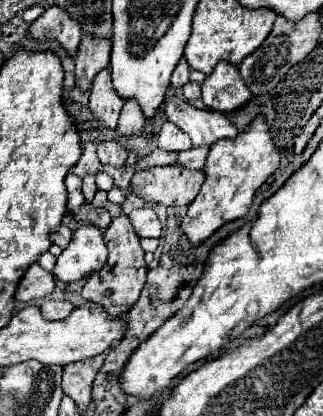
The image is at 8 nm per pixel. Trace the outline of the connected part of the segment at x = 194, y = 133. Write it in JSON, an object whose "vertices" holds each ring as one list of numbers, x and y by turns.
{"vertices":[[169,95,163,101,163,111,171,123,175,123,181,131,185,131,191,139,193,145,213,145,215,141,223,137,237,137,235,125,231,125,229,117,219,111,203,111,193,107,189,101,185,101,179,95]]}

